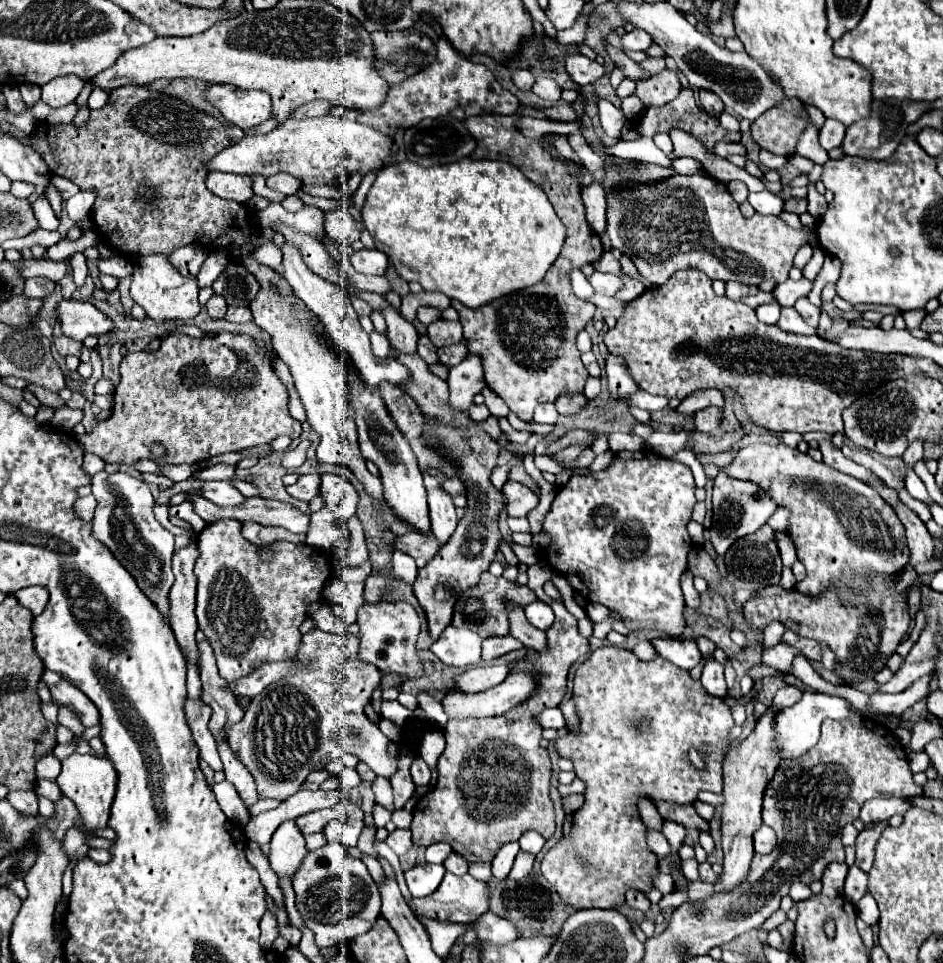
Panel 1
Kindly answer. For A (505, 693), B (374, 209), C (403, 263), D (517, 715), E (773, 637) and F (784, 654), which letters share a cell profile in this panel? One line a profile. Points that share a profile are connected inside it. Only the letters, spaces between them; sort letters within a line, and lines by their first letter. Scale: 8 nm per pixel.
A
B C
D
E
F

